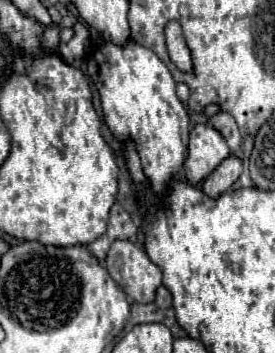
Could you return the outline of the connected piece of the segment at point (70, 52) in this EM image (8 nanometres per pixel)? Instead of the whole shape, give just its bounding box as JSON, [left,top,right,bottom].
[59,19,91,63]

